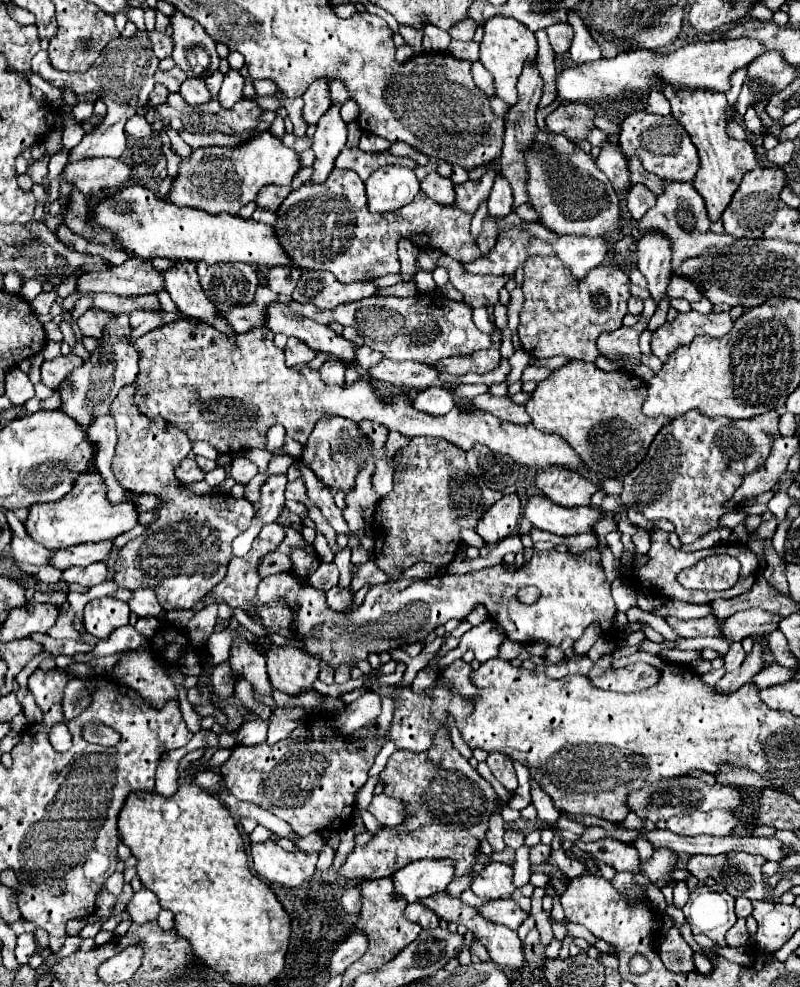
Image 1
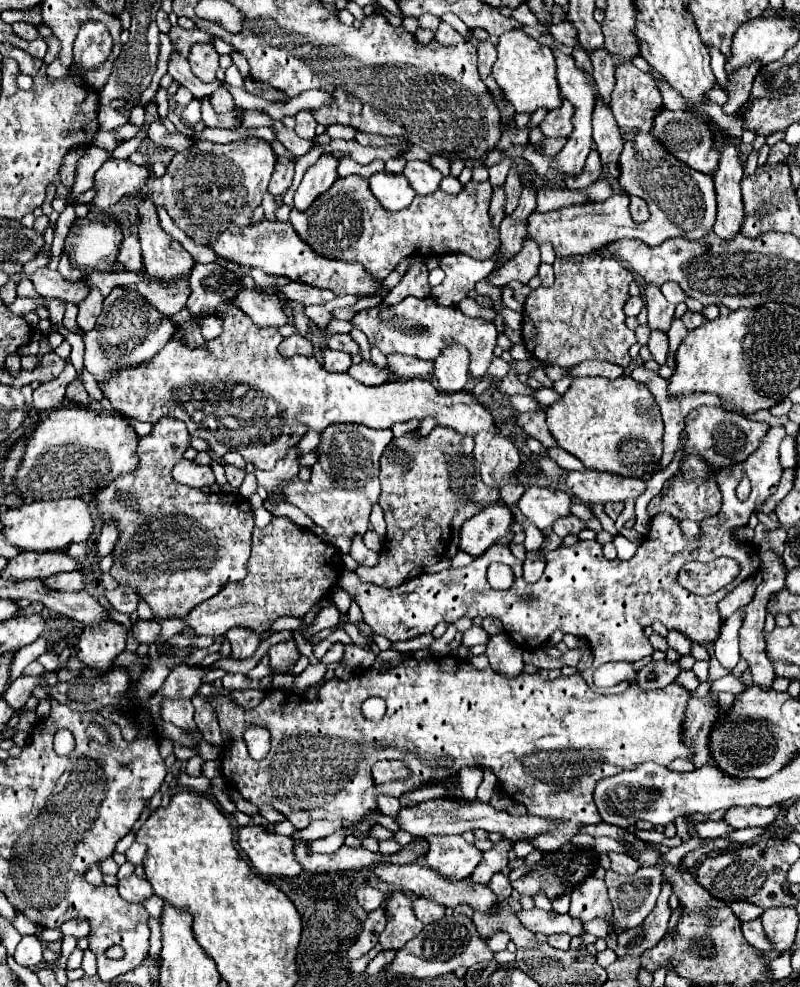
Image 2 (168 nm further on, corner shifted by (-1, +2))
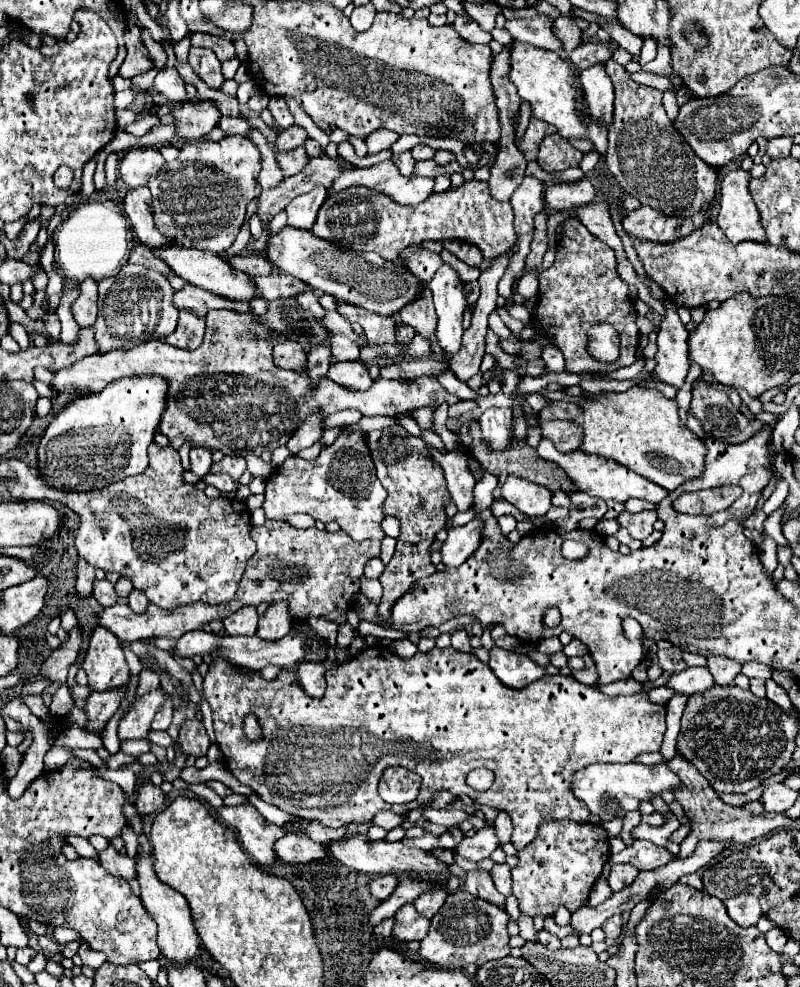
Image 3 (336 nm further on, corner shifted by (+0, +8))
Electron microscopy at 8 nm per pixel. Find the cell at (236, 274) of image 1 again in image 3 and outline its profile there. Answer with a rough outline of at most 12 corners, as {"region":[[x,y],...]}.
{"region":[[181,311],[175,333],[161,341],[179,349],[203,343],[205,319]]}

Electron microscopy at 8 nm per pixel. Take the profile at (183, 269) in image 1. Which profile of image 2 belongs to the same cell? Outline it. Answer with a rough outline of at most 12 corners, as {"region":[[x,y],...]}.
{"region":[[152,201],[138,205],[146,273],[190,277],[192,255],[162,231]]}

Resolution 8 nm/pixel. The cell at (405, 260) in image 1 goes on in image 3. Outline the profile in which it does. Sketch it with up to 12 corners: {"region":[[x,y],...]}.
{"region":[[431,291],[401,309],[401,319],[419,335],[433,341],[431,349],[439,355],[435,339],[435,307]]}

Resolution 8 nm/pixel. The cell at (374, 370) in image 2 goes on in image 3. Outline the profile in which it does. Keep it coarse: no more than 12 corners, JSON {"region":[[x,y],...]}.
{"region":[[361,361],[335,363],[325,377],[367,391],[373,379]]}

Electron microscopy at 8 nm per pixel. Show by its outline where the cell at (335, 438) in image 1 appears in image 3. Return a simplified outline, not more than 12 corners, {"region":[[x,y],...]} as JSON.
{"region":[[361,431],[267,479],[269,519],[385,537],[387,491]]}

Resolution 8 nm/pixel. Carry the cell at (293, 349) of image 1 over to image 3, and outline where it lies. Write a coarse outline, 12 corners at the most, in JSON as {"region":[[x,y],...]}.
{"region":[[279,337],[273,363],[303,373],[307,355],[295,339]]}

